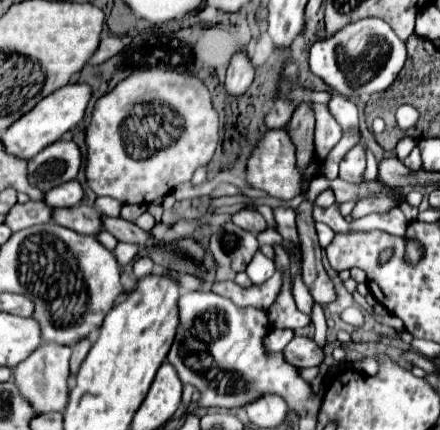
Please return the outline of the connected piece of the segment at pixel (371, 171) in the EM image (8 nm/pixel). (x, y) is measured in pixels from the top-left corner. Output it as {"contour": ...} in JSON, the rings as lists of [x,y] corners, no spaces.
{"contour":[[[359,141],[359,145],[363,145],[365,147],[365,153],[367,156],[367,166],[365,173],[363,174],[363,181],[372,181],[377,179],[378,173],[377,173],[377,162],[375,160],[375,157],[373,153],[371,153],[371,149],[363,143],[363,141]]]}

